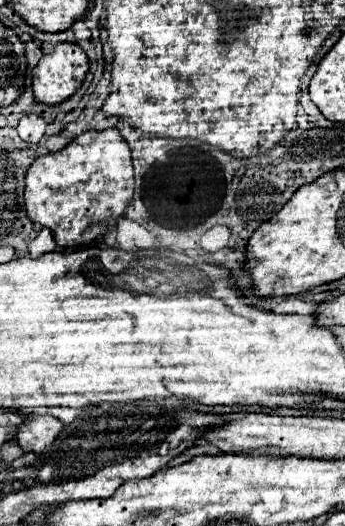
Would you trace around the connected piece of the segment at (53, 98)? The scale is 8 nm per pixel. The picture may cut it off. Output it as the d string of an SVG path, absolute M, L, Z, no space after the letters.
M57 43L33 69L33 95L39 103L57 105L69 99L89 71L89 59L77 43Z

